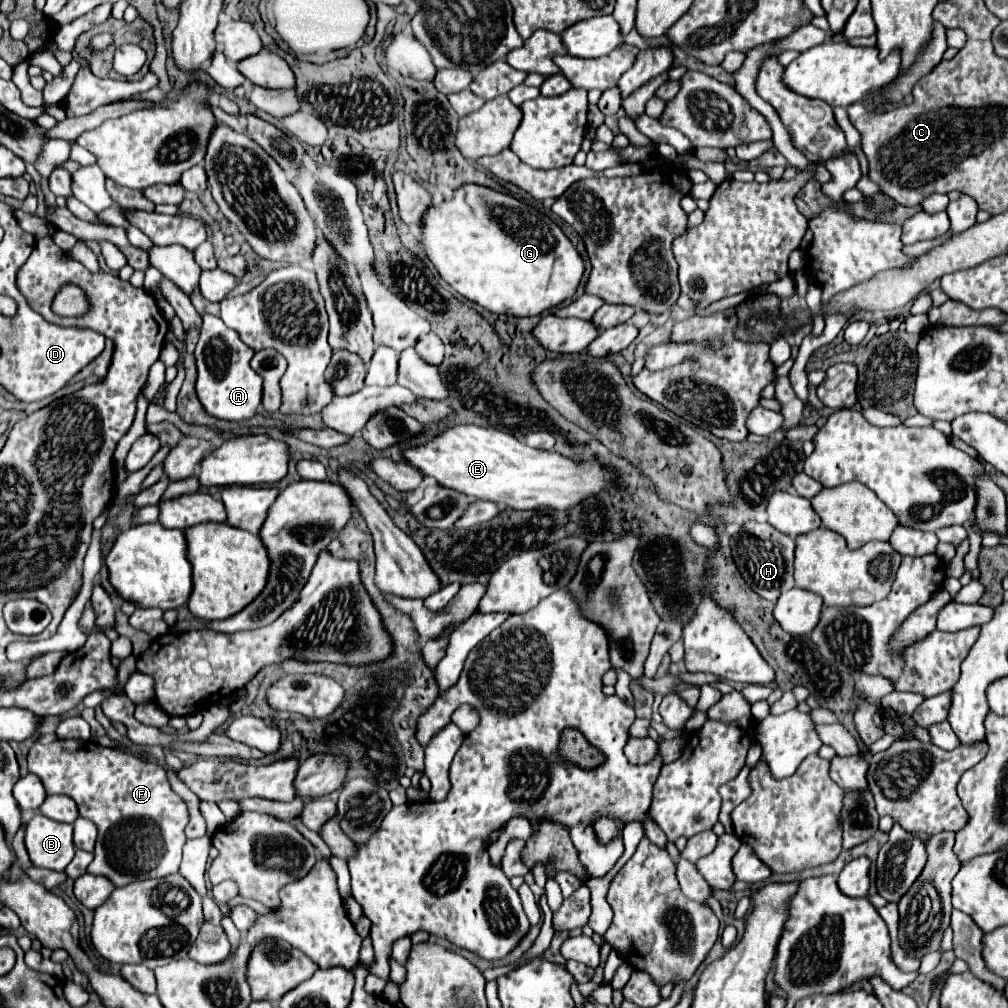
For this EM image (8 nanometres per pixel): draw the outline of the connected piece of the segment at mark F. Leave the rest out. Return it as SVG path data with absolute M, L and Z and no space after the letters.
M55 740L49 746L37 742L29 750L27 762L29 772L41 778L47 794L65 794L73 798L79 806L79 814L97 826L99 840L95 844L95 860L87 868L89 874L101 874L115 886L127 886L133 880L161 878L179 870L181 848L187 840L185 826L189 824L189 810L183 798L171 790L163 766L137 762L131 754L103 748L91 740Z

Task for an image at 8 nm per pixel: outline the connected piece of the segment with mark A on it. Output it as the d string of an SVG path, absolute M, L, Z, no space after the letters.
M201 314L203 326L201 336L195 348L195 360L197 360L197 382L195 392L203 406L203 410L219 420L227 422L245 422L251 420L257 414L257 408L261 404L261 376L257 376L249 362L253 358L253 350L241 342L237 332L227 328L219 316L213 314Z

